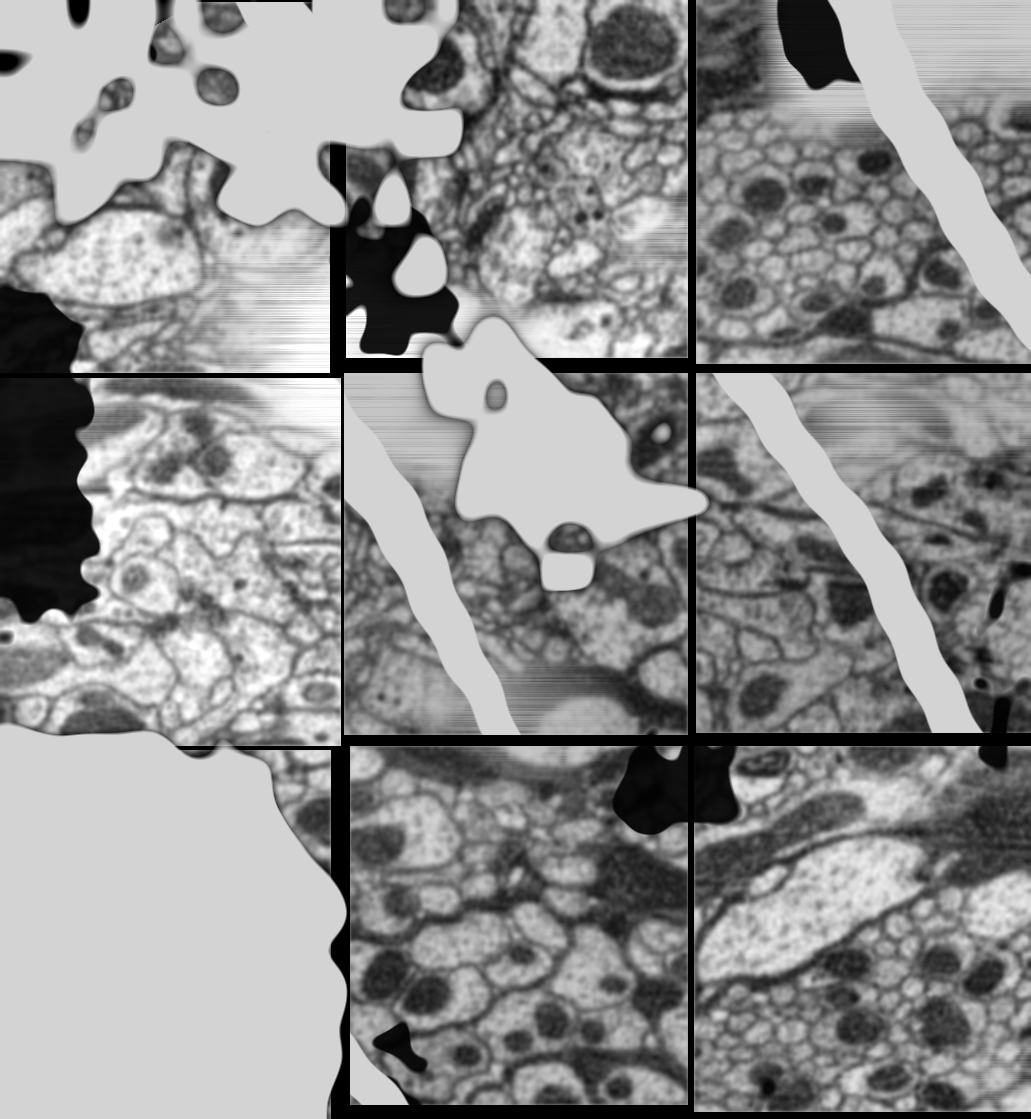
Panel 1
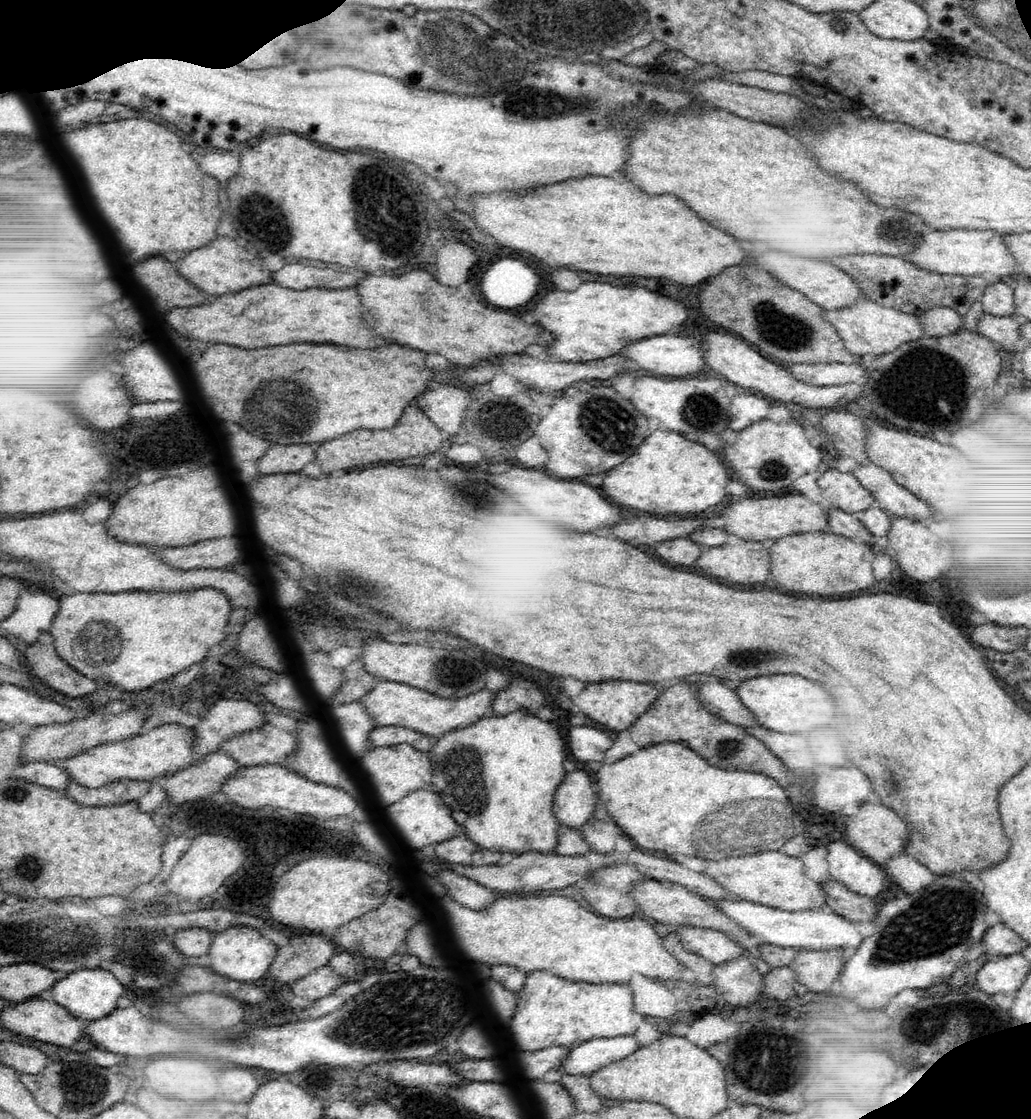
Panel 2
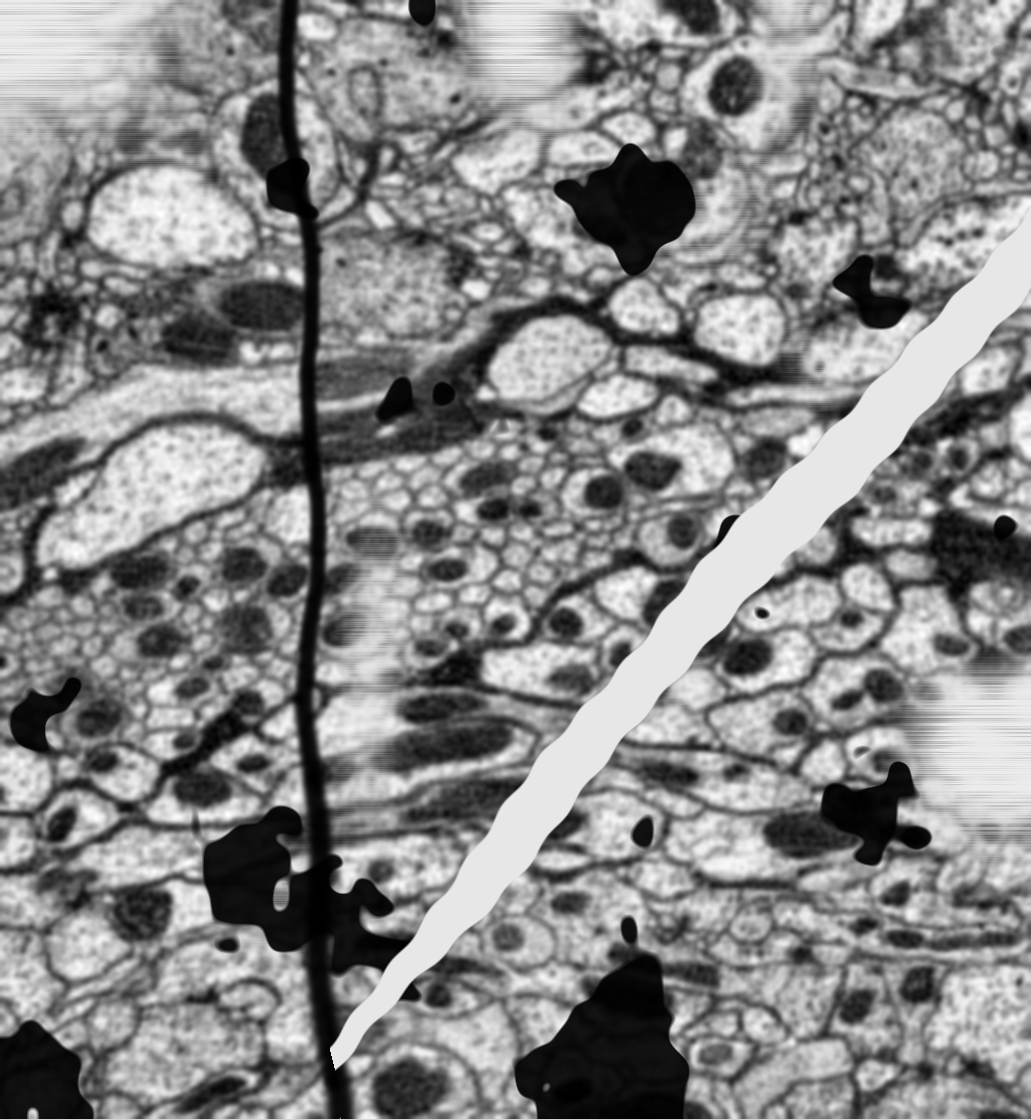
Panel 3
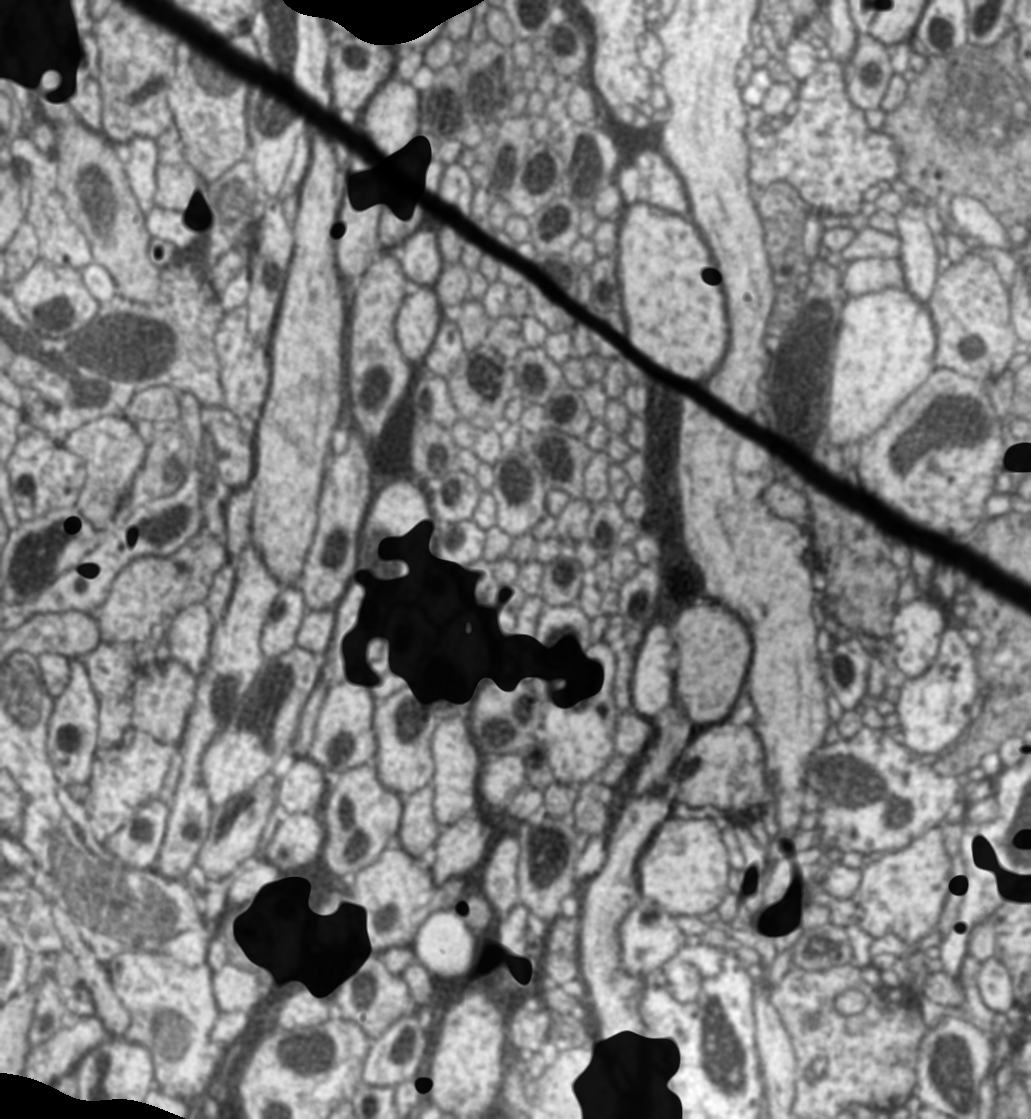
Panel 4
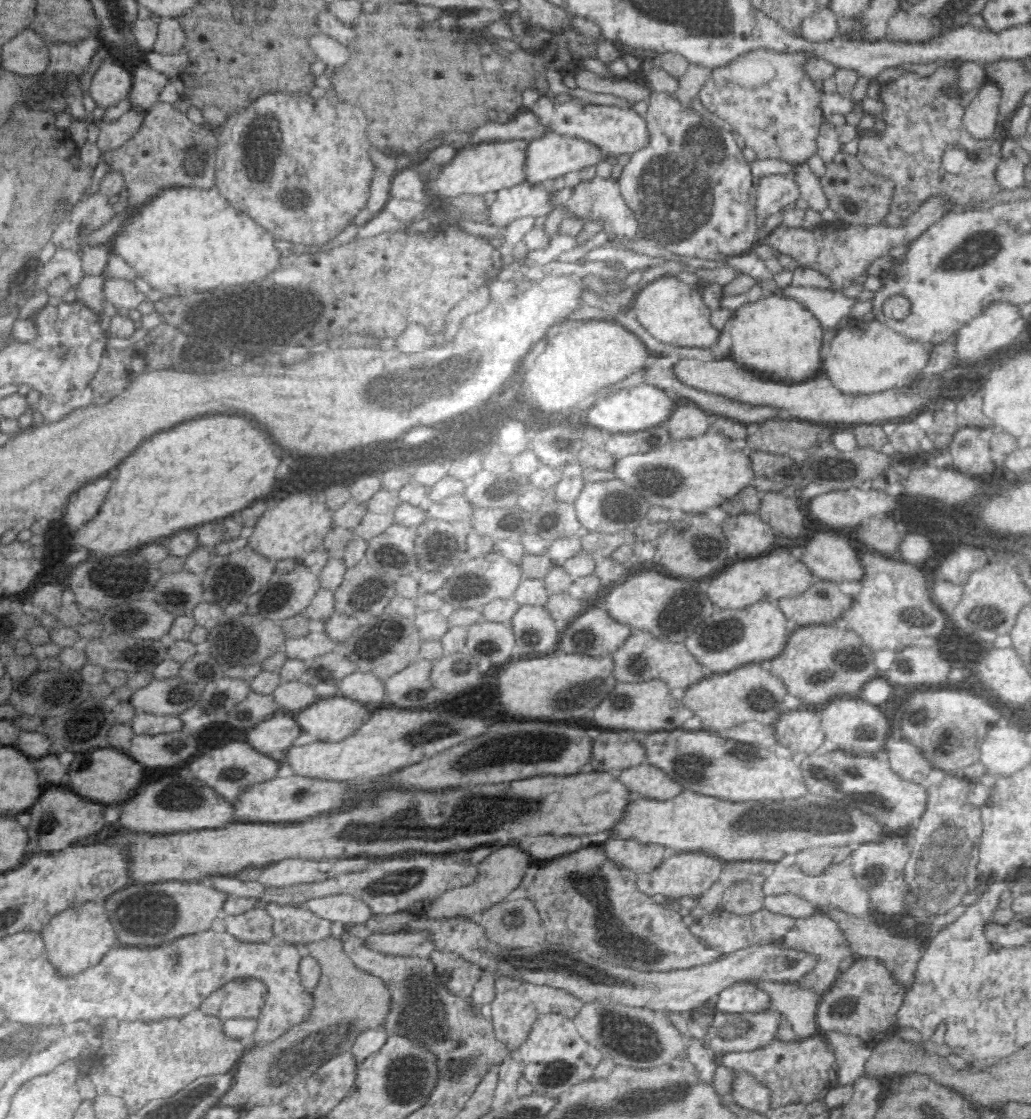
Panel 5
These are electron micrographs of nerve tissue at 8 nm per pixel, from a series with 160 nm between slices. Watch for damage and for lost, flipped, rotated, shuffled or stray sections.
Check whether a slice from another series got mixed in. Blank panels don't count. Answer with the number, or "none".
2

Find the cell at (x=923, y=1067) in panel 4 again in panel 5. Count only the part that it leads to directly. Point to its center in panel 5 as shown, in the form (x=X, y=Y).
(x=958, y=0)

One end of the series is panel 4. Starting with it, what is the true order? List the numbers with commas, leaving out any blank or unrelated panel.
4, 5, 3, 1

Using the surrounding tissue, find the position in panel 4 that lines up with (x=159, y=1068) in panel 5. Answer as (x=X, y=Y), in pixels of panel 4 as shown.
(x=119, y=69)

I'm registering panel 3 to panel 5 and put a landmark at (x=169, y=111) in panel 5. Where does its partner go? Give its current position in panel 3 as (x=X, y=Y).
(x=153, y=86)

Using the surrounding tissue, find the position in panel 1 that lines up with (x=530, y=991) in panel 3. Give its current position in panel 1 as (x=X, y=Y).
(x=163, y=621)

